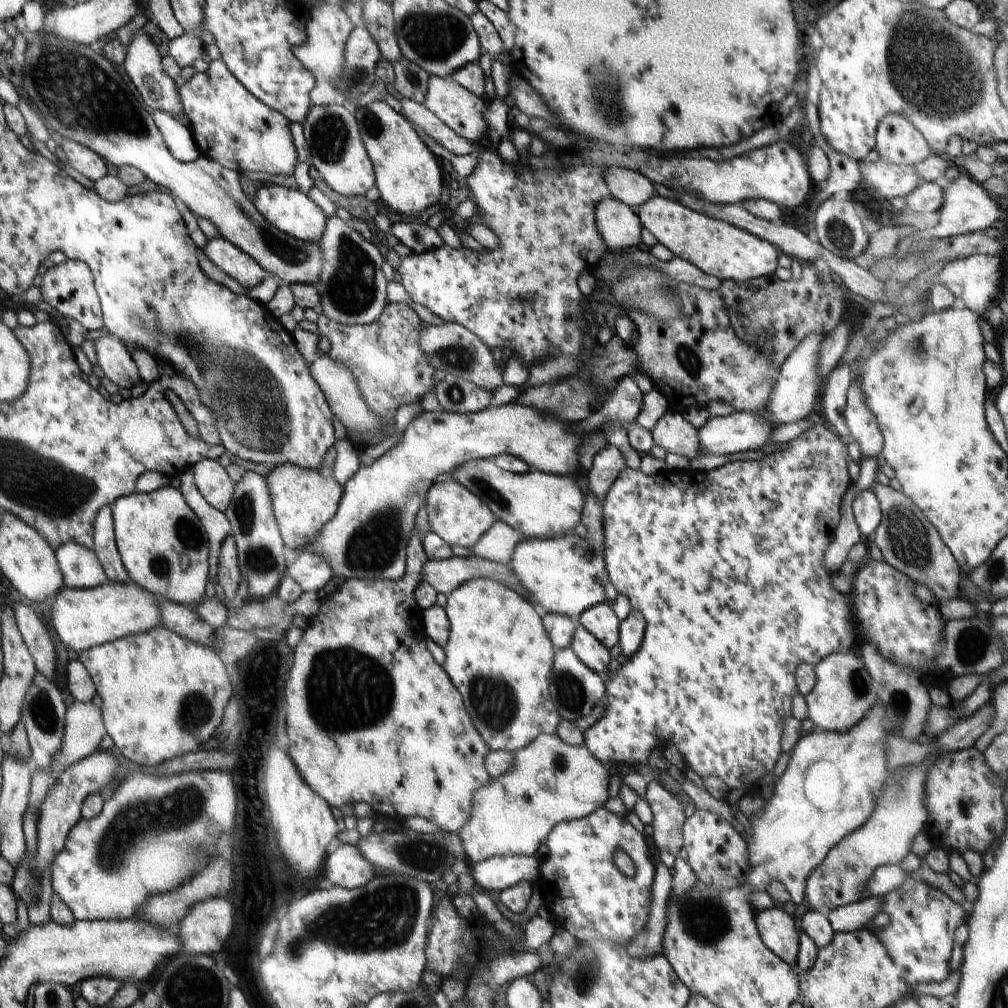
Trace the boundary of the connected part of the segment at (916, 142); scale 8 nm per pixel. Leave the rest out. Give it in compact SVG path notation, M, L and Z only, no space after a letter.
M886 115L882 119L875 141L879 158L898 166L912 166L935 154L916 126L900 115Z

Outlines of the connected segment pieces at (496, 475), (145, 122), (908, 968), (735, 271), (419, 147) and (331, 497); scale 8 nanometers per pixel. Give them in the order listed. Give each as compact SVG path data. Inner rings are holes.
M472 459L459 464L452 478L480 497L497 519L506 522L530 539L548 534L568 534L581 522L585 496L579 484L569 476L551 475L537 470L520 474L502 470L493 459Z
M21 14L14 17L14 22L18 33L27 38L25 53L20 59L22 65L24 64L22 86L48 128L56 130L64 139L73 140L93 150L118 168L126 165L139 168L152 182L169 188L173 192L172 196L184 202L197 217L202 217L216 225L222 237L243 250L270 274L276 275L282 283L313 285L319 279L323 269L323 252L319 242L304 242L273 227L242 191L242 178L239 172L224 168L219 162L202 155L189 163L176 160L165 145L154 122L153 114L148 113L136 97L128 92L124 80L104 56L96 54L88 46L77 45L61 36L56 36L52 31L42 30L39 33L31 33Z
M908 877L898 888L881 896L880 912L890 916L890 923L876 928L874 934L880 940L886 954L906 972L908 984L942 982L950 976L950 955L954 932L962 923L967 924L969 915L947 894L924 881Z
M656 194L639 206L637 215L640 217L641 226L673 252L674 257L687 260L702 272L722 281L730 279L746 282L763 276L772 276L778 268L778 250L768 241L727 222L694 212L683 207L678 201Z
M373 101L354 114L362 142L375 172L375 186L390 208L406 215L418 215L439 202L442 192L440 159L425 145L408 119L385 101Z
M290 463L273 466L264 478L283 543L297 552L305 550L324 524L336 514L343 495L343 486L338 484L329 472L301 469Z

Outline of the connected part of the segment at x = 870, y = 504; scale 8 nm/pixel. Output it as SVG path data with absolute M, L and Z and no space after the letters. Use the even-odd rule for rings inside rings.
M868 489L858 492L852 501L852 508L859 531L864 539L869 541L882 518L880 503L876 495Z

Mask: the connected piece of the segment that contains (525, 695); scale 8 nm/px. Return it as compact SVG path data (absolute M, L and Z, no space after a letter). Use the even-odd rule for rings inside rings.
M476 577L468 582L464 582L464 584L456 588L454 592L447 594L446 598L447 602L444 610L449 618L450 636L446 646L443 647L446 660L442 668L450 677L452 684L454 684L458 692L462 695L465 711L468 712L468 716L472 719L482 740L489 746L489 750L510 751L512 753L527 747L537 736L540 736L540 734L556 735L557 726L560 724L562 718L558 714L549 689L556 648L553 646L552 641L549 639L549 634L544 628L541 619L542 613L538 612L534 604L528 602L511 588L500 584L498 581L487 579L486 577Z

